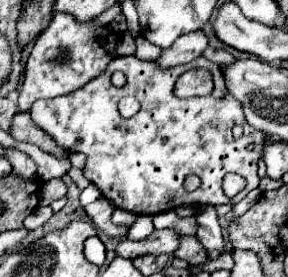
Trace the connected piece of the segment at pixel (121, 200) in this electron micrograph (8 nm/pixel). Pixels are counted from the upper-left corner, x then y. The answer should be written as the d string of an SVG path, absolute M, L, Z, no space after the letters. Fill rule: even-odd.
M135 55L117 57L107 65L107 73L89 81L83 89L59 99L37 101L31 107L31 117L59 147L85 153L85 177L95 183L115 207L135 215L157 215L185 203L239 203L259 183L257 159L262 155L263 133L247 125L243 107L227 93L219 65L205 57L195 59L191 65L179 65L167 71L161 71L153 61L139 61ZM191 67L209 69L213 73L215 89L207 97L177 99L173 95L173 85L177 77ZM117 69L127 75L127 83L121 89L111 85L111 75ZM125 95L133 95L141 103L139 113L131 119L123 119L117 111L117 101ZM233 125L243 127L245 133L241 139L231 135ZM251 143L255 143L255 147L249 151ZM189 173L195 173L201 179L199 189L193 193L183 189L183 179ZM227 173L237 173L247 181L247 187L233 199L221 191L221 179Z

